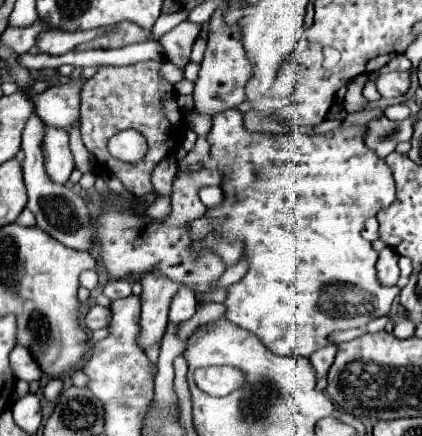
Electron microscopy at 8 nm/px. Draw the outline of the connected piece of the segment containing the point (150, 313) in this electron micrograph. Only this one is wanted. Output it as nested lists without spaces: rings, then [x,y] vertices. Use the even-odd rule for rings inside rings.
[[[153,273],[141,277],[143,285],[143,305],[141,305],[141,319],[139,319],[139,335],[137,335],[137,345],[141,349],[149,349],[153,345],[159,345],[167,323],[169,323],[169,303],[173,293],[181,287],[179,283],[167,279],[167,277],[157,277]]]

